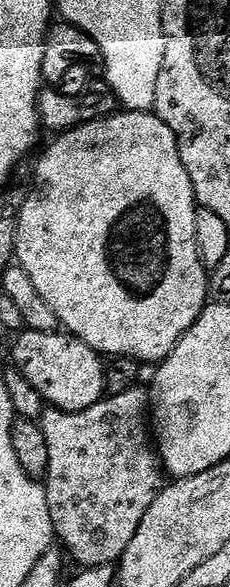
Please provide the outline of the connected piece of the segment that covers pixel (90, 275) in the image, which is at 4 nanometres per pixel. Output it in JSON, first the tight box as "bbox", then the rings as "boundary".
{"bbox":[16,112,210,363],"boundary":[[[119,112],[113,117],[104,115],[99,119],[86,121],[67,133],[59,134],[53,140],[56,142],[41,155],[40,162],[36,165],[36,178],[32,181],[32,190],[27,190],[24,205],[20,209],[16,261],[26,271],[30,283],[34,283],[34,291],[38,291],[42,299],[50,303],[50,311],[58,315],[61,326],[72,336],[95,349],[97,353],[112,359],[131,357],[132,360],[141,363],[159,363],[170,356],[176,344],[190,331],[190,327],[209,304],[210,273],[204,268],[204,260],[200,258],[198,247],[196,192],[182,163],[180,145],[176,141],[174,131],[170,131],[170,127],[166,127],[166,123],[162,123],[162,119],[157,117],[155,112]]]}

